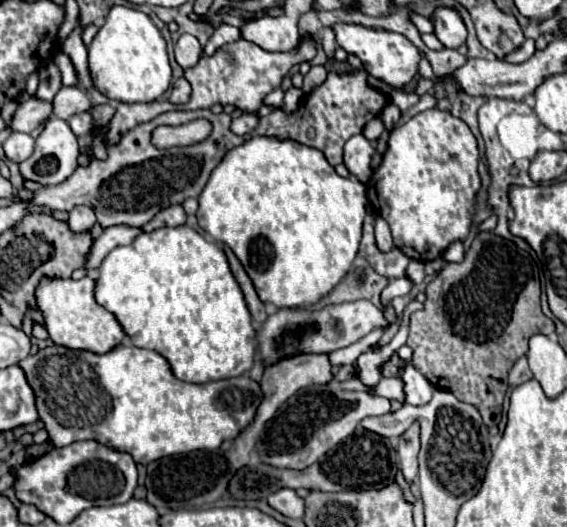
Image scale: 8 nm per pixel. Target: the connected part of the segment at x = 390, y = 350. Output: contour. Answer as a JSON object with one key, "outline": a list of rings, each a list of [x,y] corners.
{"outline":[[[404,315],[406,319],[402,319],[402,327],[398,329],[396,337],[386,343],[386,345],[370,345],[368,351],[364,351],[358,359],[356,359],[356,375],[358,379],[368,387],[370,393],[374,393],[374,387],[378,385],[378,381],[384,377],[382,375],[382,367],[390,361],[390,357],[398,351],[398,347],[402,343],[406,343],[406,335],[408,335],[408,315]]]}

